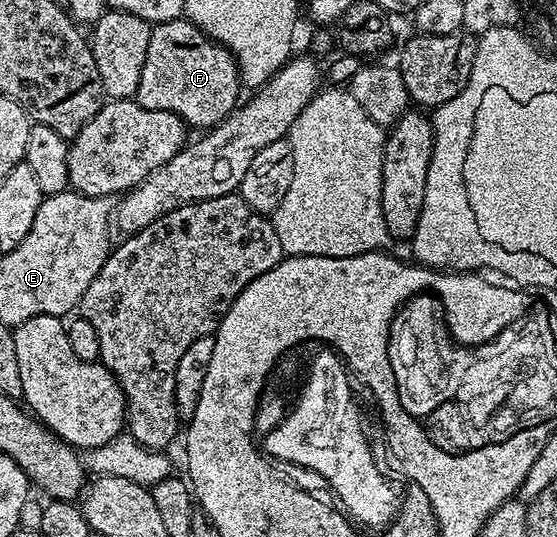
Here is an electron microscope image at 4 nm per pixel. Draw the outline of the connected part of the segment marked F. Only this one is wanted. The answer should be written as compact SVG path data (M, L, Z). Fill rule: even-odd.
M186 19L161 21L152 28L145 67L141 67L141 83L134 96L141 107L153 111L173 111L173 115L187 122L188 126L195 128L196 125L199 131L206 131L218 125L237 108L241 101L239 89L239 71L231 54L204 35L193 22Z

